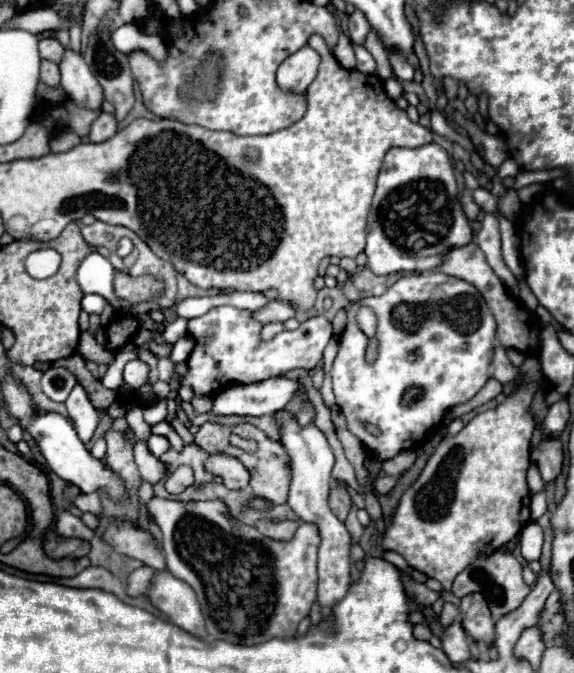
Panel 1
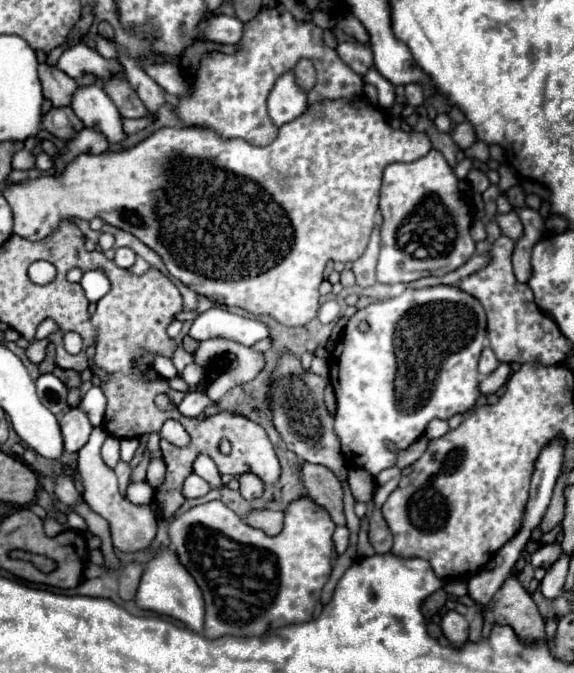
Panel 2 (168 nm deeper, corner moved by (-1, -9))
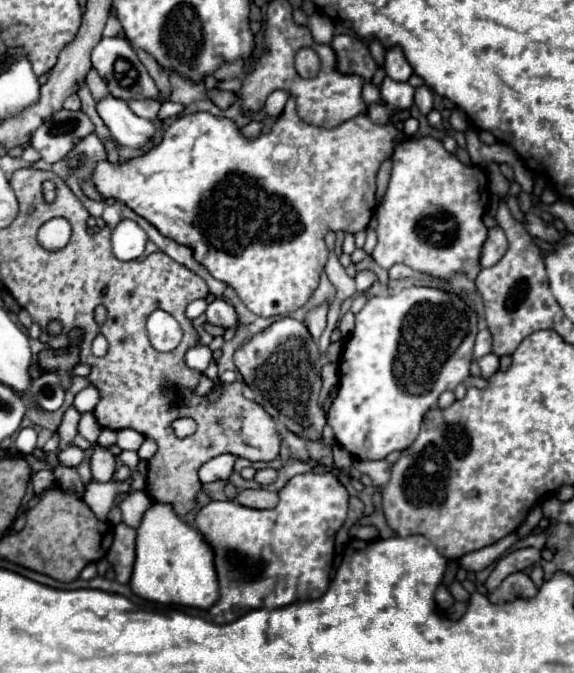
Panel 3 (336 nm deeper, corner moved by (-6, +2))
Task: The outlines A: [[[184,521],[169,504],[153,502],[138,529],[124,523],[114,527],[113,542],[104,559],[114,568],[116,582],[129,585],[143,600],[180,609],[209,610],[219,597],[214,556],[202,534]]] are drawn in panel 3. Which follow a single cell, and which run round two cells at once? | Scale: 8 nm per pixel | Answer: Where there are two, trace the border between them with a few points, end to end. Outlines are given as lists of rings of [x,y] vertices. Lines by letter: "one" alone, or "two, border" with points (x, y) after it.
A: two, border (136, 529), (135, 555), (129, 584)

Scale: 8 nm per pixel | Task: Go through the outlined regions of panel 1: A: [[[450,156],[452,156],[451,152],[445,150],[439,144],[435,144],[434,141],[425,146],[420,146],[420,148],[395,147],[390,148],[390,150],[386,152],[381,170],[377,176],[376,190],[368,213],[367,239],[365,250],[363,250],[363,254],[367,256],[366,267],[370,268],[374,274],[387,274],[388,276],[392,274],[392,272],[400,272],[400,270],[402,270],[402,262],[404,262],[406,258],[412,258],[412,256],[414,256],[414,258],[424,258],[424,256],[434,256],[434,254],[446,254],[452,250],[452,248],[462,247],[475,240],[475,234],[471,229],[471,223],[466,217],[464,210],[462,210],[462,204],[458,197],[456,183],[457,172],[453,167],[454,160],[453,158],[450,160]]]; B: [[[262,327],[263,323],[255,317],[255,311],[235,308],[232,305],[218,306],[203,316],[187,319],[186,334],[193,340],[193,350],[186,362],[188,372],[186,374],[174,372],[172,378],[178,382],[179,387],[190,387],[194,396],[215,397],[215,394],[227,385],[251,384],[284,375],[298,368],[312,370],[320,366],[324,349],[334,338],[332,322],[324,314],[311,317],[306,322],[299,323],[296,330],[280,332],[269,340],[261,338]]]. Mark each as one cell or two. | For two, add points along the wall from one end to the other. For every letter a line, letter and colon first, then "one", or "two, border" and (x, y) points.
A: one
B: one

